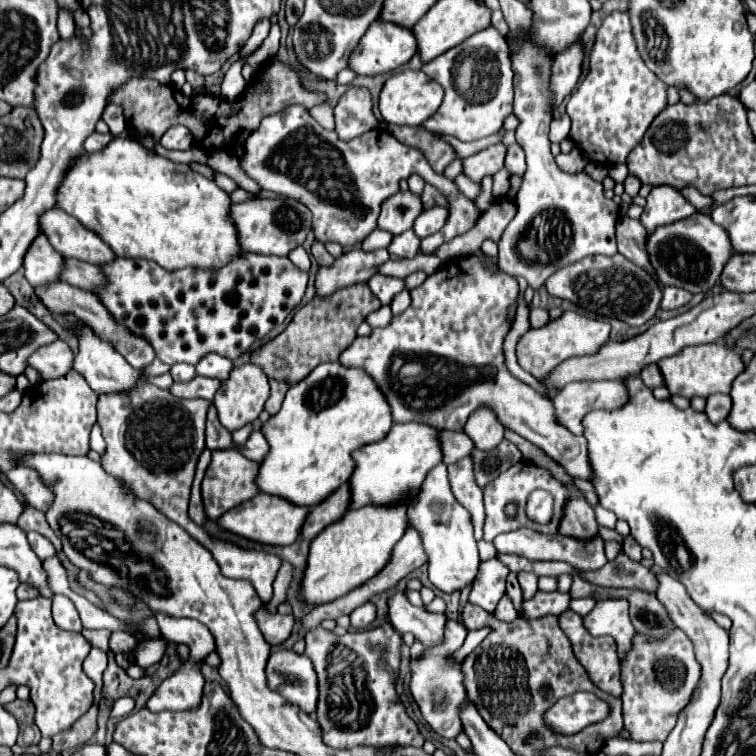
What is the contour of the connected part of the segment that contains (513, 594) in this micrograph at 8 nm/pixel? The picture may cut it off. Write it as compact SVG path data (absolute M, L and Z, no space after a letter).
M510 573L510 575L508 575L508 579L506 579L506 593L510 595L510 599L514 601L514 607L516 607L516 609L518 609L518 613L520 613L522 593L520 593L520 585L518 585L518 581L516 581L516 575L514 575L514 573Z

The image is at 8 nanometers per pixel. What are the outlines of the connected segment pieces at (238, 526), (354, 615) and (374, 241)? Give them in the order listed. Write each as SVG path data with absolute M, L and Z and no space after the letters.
M258 493L254 499L224 513L218 519L218 527L224 531L230 531L234 535L240 535L244 539L264 543L264 545L292 545L298 539L298 533L306 519L306 513L308 513L308 507L296 507L280 497Z
M364 603L364 605L360 605L360 607L356 607L352 613L350 613L350 621L352 621L352 627L356 629L356 631L362 631L362 629L366 629L372 621L374 621L374 617L376 617L376 605L374 603Z
M374 229L374 231L362 241L362 249L364 249L364 251L376 251L376 249L388 247L390 241L392 241L392 235L388 235L388 231Z

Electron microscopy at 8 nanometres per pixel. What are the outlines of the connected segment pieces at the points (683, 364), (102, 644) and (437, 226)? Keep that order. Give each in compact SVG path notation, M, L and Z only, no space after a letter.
M706 343L698 347L684 347L674 357L666 357L658 363L660 373L664 377L664 385L670 395L682 397L708 397L712 393L730 393L732 381L744 371L744 363L738 353L722 347L722 343Z
M82 629L82 635L90 641L92 647L96 647L96 649L100 649L100 651L104 651L104 653L110 651L108 639L110 639L111 631L107 629Z
M432 207L432 209L426 209L426 211L422 211L422 215L416 219L416 223L414 223L412 229L416 231L416 235L418 235L420 239L424 239L424 237L428 237L428 235L440 231L440 229L444 227L444 223L448 221L448 215L450 215L448 207Z

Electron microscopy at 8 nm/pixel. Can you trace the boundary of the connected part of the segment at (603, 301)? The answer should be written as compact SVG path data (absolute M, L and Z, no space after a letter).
M620 253L612 257L606 255L584 257L582 261L556 271L544 283L544 287L552 297L568 299L570 303L578 305L584 311L600 313L604 317L616 317L634 327L650 321L656 315L662 301L660 281L654 275L648 275L644 267L636 267L636 263L624 259L624 255Z

